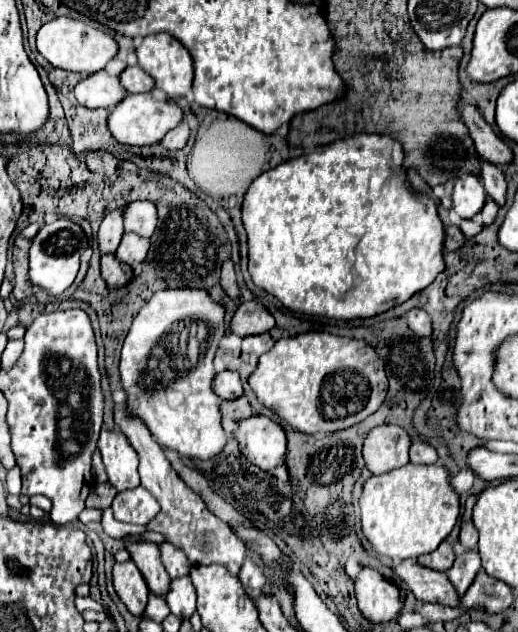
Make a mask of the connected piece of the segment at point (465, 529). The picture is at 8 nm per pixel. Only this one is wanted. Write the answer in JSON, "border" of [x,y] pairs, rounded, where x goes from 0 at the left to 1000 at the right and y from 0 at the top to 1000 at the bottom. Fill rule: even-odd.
{"border":[[[915,786],[903,790],[900,796],[900,809],[892,815],[892,831],[888,831],[888,862],[907,872],[907,869],[919,869],[919,859],[923,859],[923,840],[915,837],[911,831],[911,821],[907,821],[907,809],[911,809],[911,799],[915,799]]]}

